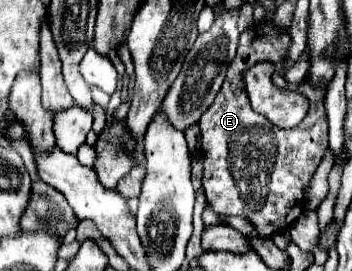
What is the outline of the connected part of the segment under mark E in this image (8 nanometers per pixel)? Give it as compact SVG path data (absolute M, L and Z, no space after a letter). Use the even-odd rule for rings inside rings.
M256 22L248 26L240 34L240 44L238 44L238 54L232 60L234 64L228 66L226 80L210 104L210 108L202 114L200 118L200 130L202 130L202 158L204 158L204 192L208 198L208 204L214 212L230 214L230 216L242 216L248 218L260 234L272 236L276 232L284 232L304 210L304 190L308 182L312 180L316 168L320 166L326 150L328 150L328 120L326 120L326 110L324 110L324 96L316 88L306 88L306 84L290 84L286 82L283 73L282 52L286 52L286 44L290 44L290 38L286 36L284 28L274 26L272 22ZM256 62L274 62L278 74L284 79L285 85L289 89L300 87L300 94L304 94L310 102L310 110L306 118L300 122L300 126L292 130L284 130L284 134L272 134L272 126L268 122L262 124L262 118L250 120L252 110L248 104L246 92L242 92L242 84L238 84L238 74L256 64Z

